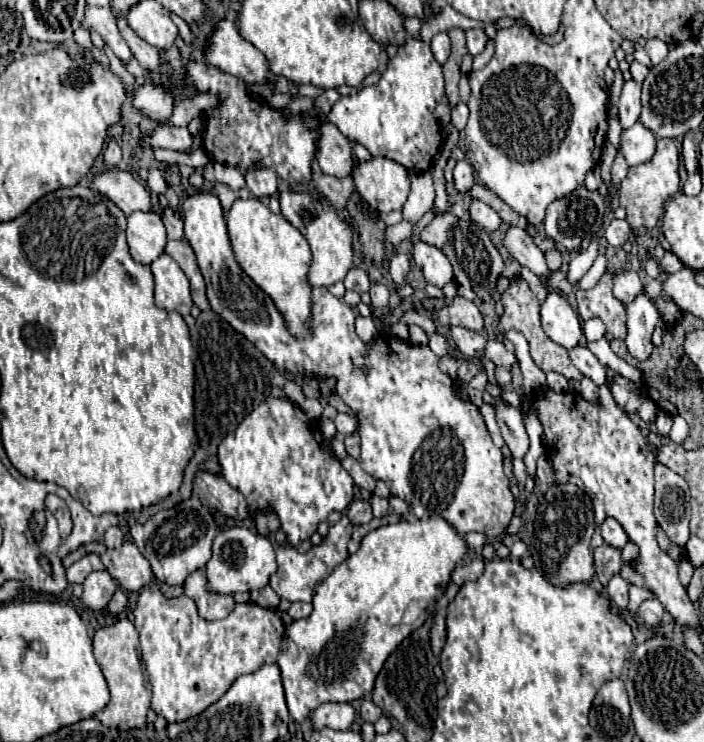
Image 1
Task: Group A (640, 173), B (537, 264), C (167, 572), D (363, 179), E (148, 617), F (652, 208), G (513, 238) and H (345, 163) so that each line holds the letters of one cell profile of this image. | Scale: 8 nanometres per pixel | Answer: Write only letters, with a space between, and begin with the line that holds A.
A F
B G
C
D
E
H

